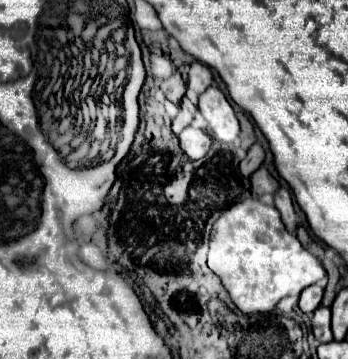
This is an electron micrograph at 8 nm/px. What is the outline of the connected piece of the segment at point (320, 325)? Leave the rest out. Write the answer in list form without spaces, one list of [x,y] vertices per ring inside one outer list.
[[[320,306],[312,316],[312,332],[318,342],[330,342],[332,330],[330,330],[330,308]]]

